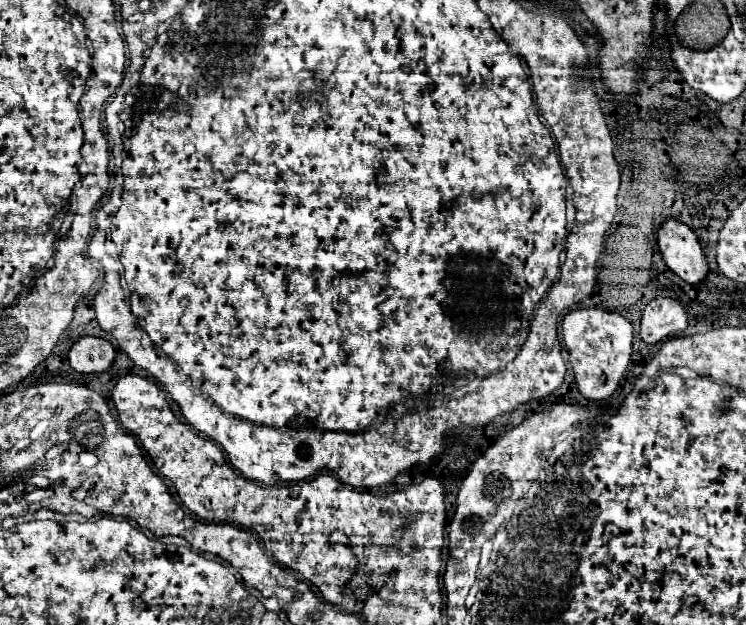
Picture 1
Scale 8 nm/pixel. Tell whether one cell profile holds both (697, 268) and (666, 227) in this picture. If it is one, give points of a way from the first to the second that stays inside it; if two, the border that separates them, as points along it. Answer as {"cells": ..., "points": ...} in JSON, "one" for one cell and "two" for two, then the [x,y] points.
{"cells":"one","points":[[682,248]]}

